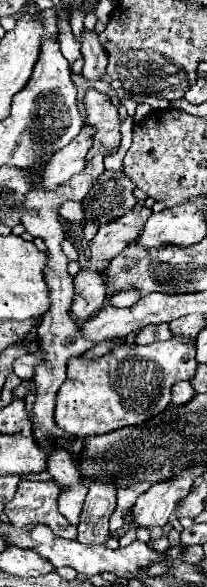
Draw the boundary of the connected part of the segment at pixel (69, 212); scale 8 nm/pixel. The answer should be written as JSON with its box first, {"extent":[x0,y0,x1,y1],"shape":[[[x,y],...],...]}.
{"extent":[58,202,84,222],"shape":[[[64,202],[60,208],[58,208],[59,215],[64,219],[82,222],[82,214],[84,214],[84,208],[80,202]]]}

